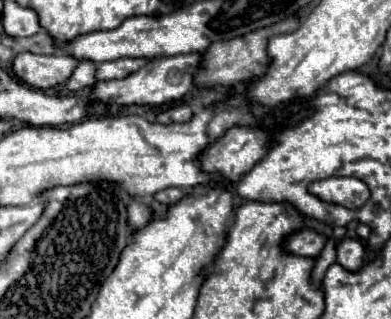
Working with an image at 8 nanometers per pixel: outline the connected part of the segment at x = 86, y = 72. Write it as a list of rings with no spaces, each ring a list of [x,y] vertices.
[[[80,61],[74,73],[70,75],[70,79],[64,85],[56,85],[54,91],[80,91],[84,87],[90,87],[96,83],[94,71],[96,71],[96,65],[92,61]]]

